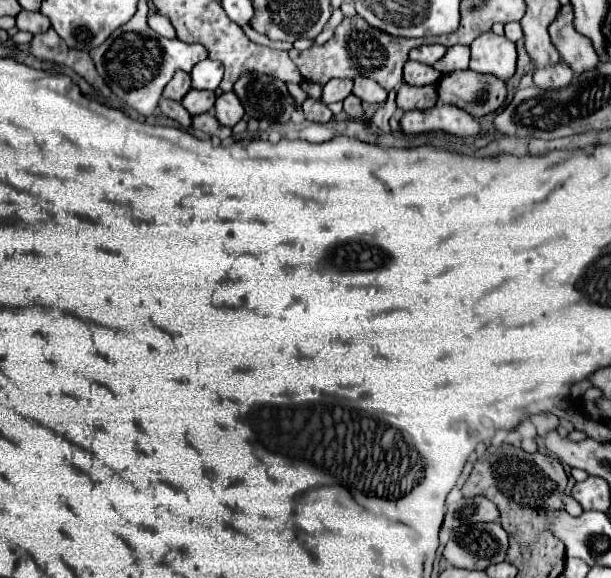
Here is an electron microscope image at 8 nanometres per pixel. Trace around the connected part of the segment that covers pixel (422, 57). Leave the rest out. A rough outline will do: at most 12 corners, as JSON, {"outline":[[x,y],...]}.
{"outline":[[421,45],[409,53],[411,61],[433,65],[445,55],[443,45]]}

